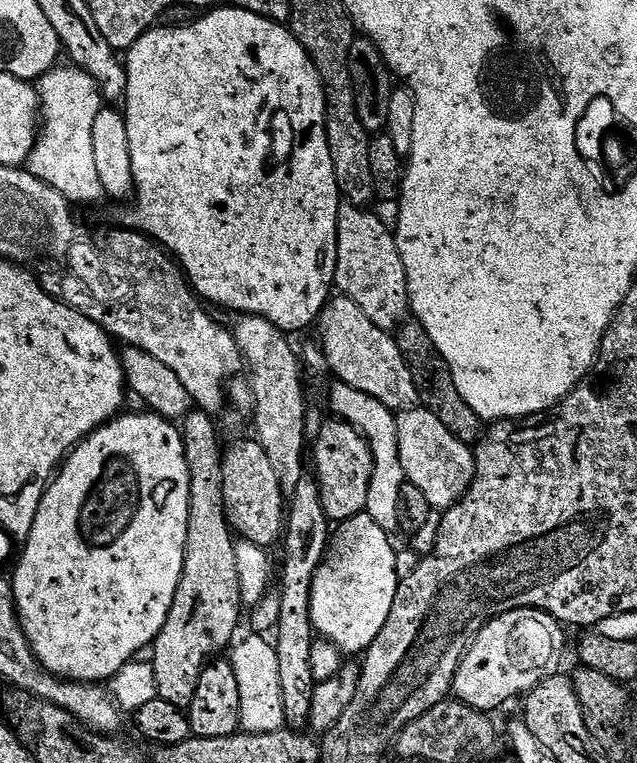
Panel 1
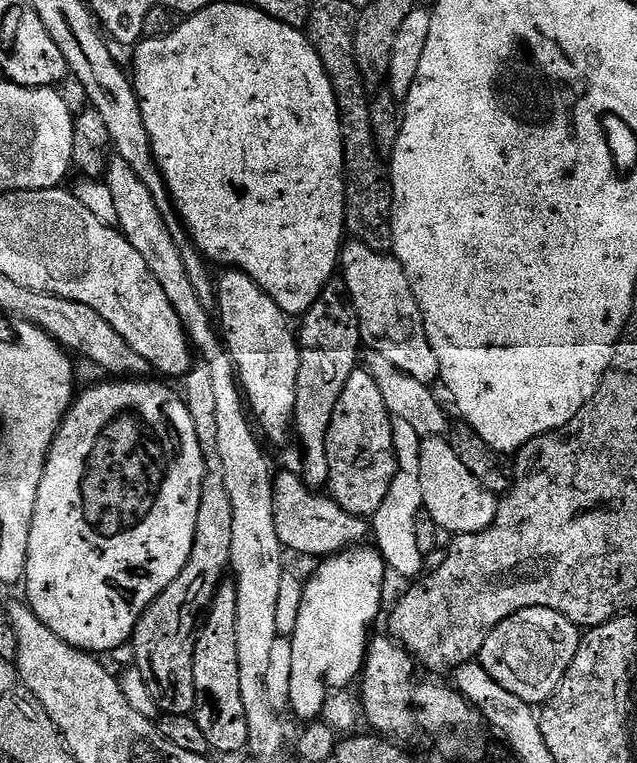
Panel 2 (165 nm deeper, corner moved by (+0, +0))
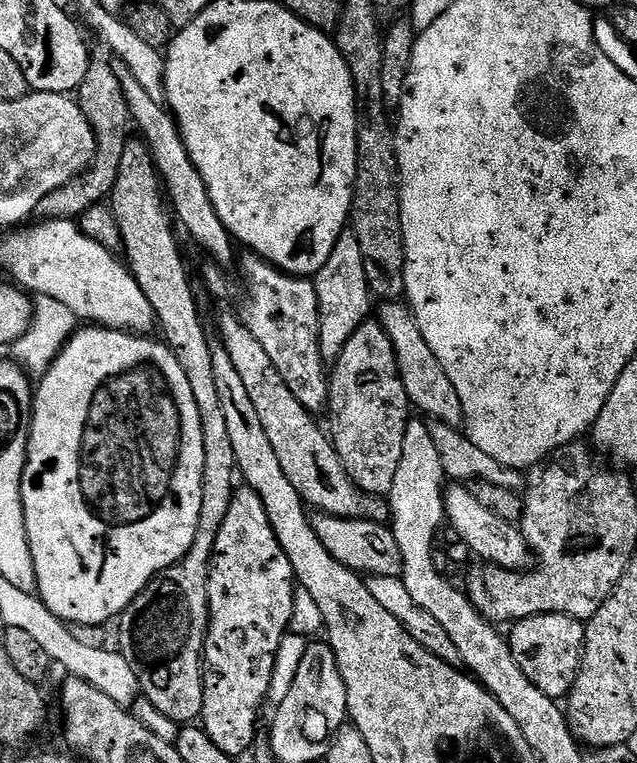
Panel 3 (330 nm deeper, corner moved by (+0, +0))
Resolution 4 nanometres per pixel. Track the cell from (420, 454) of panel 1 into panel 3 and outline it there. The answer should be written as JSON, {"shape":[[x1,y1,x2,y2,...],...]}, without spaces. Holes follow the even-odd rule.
{"shape":[[456,482,444,493,444,515,451,528,458,532,461,545,468,547,476,556,481,556,488,566,505,568,511,572,527,569,530,564,530,553,524,535,517,525,498,518,498,514,490,514,486,506,474,499,474,494,463,483]]}

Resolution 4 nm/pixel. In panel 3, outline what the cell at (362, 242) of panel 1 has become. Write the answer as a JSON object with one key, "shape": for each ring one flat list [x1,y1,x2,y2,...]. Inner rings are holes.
{"shape":[[384,302,379,308,378,323,382,325,394,346,402,386,406,386,409,405,415,411,417,408,418,411,425,412,420,414,429,421,460,428,464,423,464,411,462,402,458,402,458,390,454,390,454,382,446,378,446,370,442,370,442,362,434,358,434,350,426,346,426,338,422,338,422,330,418,330,418,322,412,316,411,308,404,302]]}

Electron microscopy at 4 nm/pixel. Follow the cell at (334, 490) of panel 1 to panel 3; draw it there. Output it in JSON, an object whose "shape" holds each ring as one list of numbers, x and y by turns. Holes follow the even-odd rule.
{"shape":[[375,319,365,320,358,330,354,330,350,342,346,342,342,354,331,365,327,416,326,431,338,458,342,458,342,466,346,466,346,474,350,474,352,481,366,494,387,497,394,486,394,477,398,475,398,465,402,463,402,438,406,438,410,405,406,386,402,386,394,346]]}

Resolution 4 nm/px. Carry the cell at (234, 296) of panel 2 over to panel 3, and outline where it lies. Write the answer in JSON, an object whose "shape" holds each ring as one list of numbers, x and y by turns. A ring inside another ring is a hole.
{"shape":[[117,63,115,70,121,82,122,93,125,94,126,105,129,106,131,123,136,128,140,127,139,135,147,144,148,153,152,156,152,165,160,175,160,182,175,223,181,229,184,227,188,231,189,238,212,259,209,261,225,266,224,264,230,263,232,258,235,259,234,241,226,226,222,226,218,218,218,210,214,210,214,202,210,202,210,190,206,190,206,182,202,182,202,174,198,174,198,166,190,162,190,150,186,150,186,142,182,142,182,134,180,127,176,125,176,119,164,104,154,102,154,98,146,94,142,82,134,78,134,74,125,64]]}

